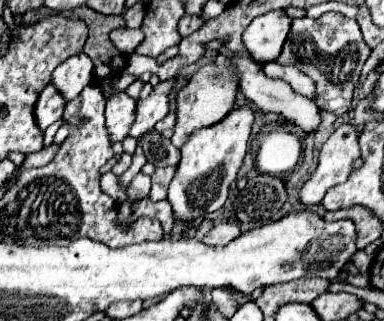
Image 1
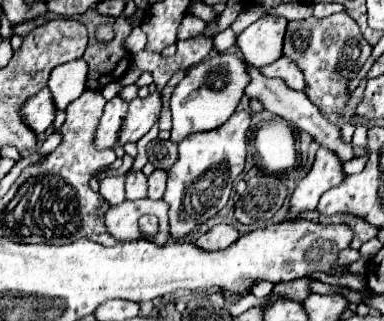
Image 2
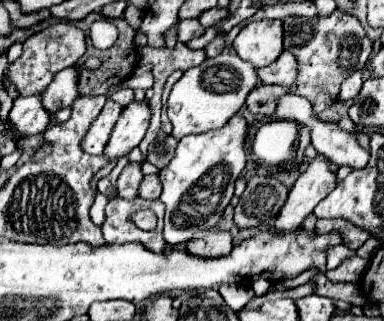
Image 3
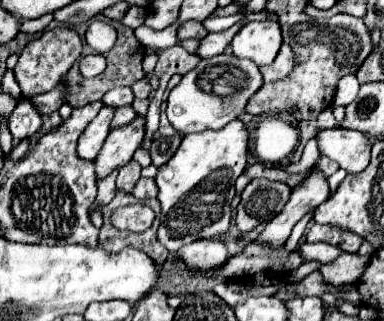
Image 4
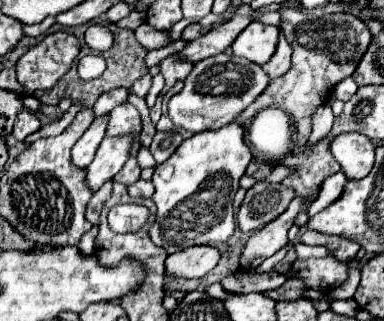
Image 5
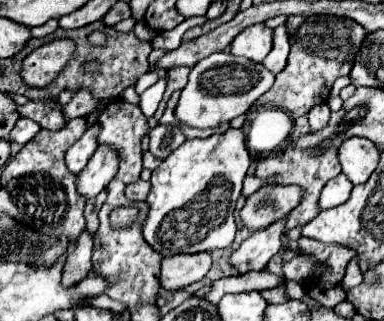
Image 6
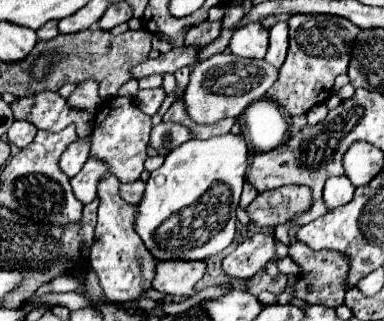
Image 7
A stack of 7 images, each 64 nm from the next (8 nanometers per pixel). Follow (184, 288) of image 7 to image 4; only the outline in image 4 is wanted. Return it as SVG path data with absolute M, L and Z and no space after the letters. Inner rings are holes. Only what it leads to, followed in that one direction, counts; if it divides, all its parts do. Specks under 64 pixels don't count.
M194 240L192 244L184 244L184 248L176 252L176 256L192 270L210 270L220 266L228 258L226 240Z

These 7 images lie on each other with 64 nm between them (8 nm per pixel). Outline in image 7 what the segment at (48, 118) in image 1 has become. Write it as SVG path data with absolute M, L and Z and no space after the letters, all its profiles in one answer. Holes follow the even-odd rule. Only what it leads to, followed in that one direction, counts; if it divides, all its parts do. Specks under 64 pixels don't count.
M18 120L18 122L14 122L12 128L8 130L8 142L14 144L14 146L18 146L18 148L24 148L28 142L34 140L36 132L38 132L38 128L36 128L34 124L30 124L30 122L26 122L26 120L24 120L24 122Z

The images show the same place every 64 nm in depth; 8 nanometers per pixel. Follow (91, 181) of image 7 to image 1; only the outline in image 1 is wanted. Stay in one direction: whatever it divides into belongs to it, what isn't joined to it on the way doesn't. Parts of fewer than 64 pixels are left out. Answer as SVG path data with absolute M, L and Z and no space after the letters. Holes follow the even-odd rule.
M176 78L172 80L164 80L158 86L154 86L152 94L144 100L138 100L138 108L136 108L136 122L132 124L130 136L138 138L144 132L148 132L150 128L154 128L154 124L158 120L162 120L168 112L170 112L170 92L174 90Z

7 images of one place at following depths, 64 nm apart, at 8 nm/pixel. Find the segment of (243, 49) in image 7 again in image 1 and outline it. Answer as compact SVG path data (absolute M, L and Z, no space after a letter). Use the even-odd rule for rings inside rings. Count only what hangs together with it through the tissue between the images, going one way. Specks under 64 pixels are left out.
M272 10L258 16L244 32L246 50L260 64L272 62L276 56L280 56L290 26L292 18L286 14L286 10Z

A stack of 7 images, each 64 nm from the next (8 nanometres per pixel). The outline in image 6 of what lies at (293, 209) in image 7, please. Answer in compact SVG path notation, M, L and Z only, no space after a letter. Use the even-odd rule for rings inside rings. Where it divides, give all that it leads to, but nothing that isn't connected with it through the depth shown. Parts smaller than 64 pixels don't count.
M266 184L246 198L244 208L240 210L240 220L248 230L262 230L288 216L298 206L300 196L302 188L298 186Z

